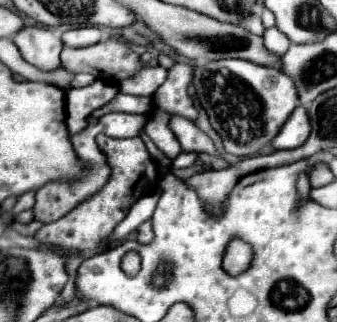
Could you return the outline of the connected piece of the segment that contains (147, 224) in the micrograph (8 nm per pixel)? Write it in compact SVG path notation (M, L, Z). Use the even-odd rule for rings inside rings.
M151 219L145 221L137 230L137 241L141 244L148 244L152 241L154 232Z

